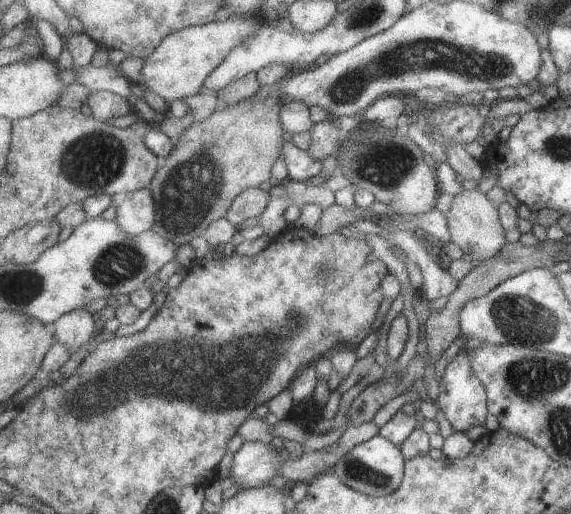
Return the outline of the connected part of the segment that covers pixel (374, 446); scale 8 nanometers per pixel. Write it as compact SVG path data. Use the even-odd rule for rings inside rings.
M376 434L370 440L361 442L356 448L349 450L348 454L344 454L340 462L331 471L346 486L368 496L380 497L392 494L392 492L400 488L405 473L405 459L400 446L392 444L383 436Z

